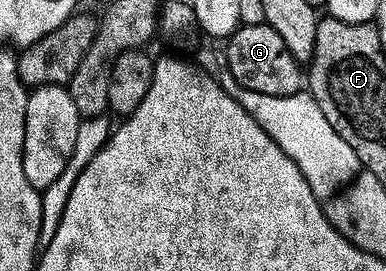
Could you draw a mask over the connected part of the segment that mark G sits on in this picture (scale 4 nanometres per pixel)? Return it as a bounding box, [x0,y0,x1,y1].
[224,25,304,97]

